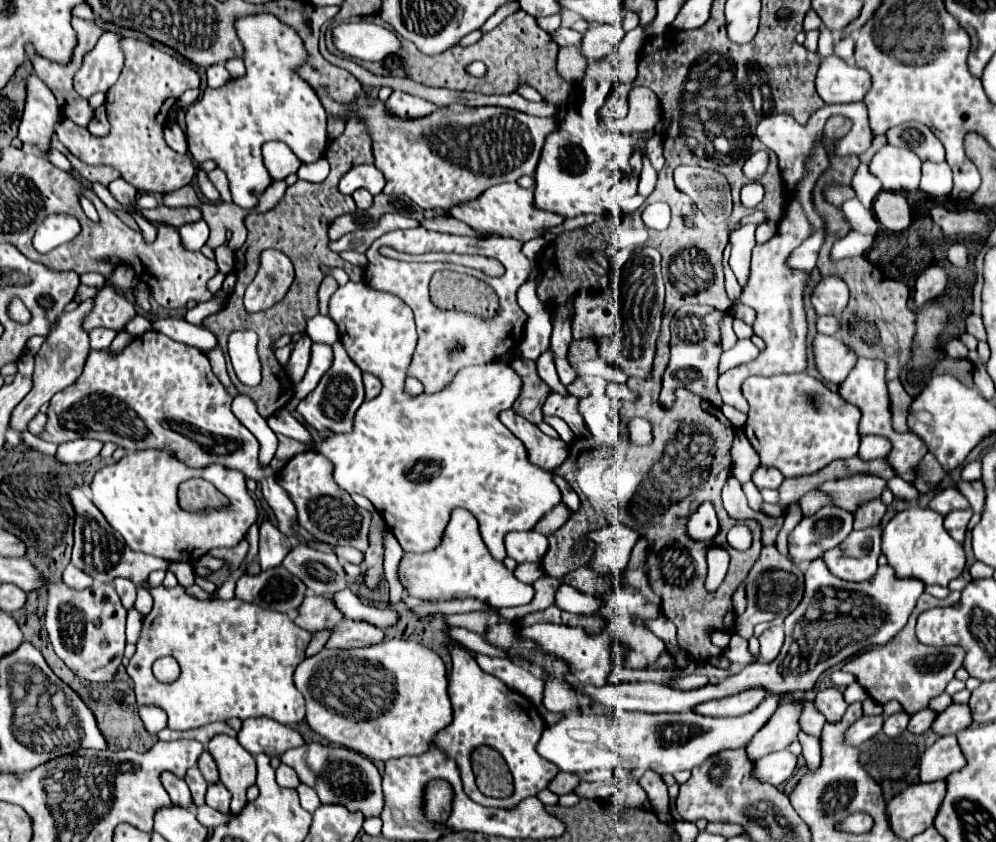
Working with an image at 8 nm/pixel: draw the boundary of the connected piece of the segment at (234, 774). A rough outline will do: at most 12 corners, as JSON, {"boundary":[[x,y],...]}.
{"boundary":[[215,735],[207,749],[233,793],[231,813],[255,785],[255,759],[235,737]]}

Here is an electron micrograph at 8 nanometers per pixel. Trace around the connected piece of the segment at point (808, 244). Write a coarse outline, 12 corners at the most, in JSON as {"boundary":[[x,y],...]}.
{"boundary":[[825,227],[815,231],[789,265],[805,271],[815,269],[823,241]]}

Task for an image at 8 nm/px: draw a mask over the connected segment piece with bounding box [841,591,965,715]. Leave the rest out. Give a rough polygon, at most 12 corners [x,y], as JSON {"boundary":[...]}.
{"boundary":[[923,593],[909,623],[841,669],[881,705],[925,709],[965,659],[957,645],[929,647],[915,621],[957,593]]}

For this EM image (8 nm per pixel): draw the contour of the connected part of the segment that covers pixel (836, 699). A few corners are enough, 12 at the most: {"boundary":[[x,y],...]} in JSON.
{"boundary":[[837,687],[819,691],[817,711],[827,723],[841,721],[847,711]]}

